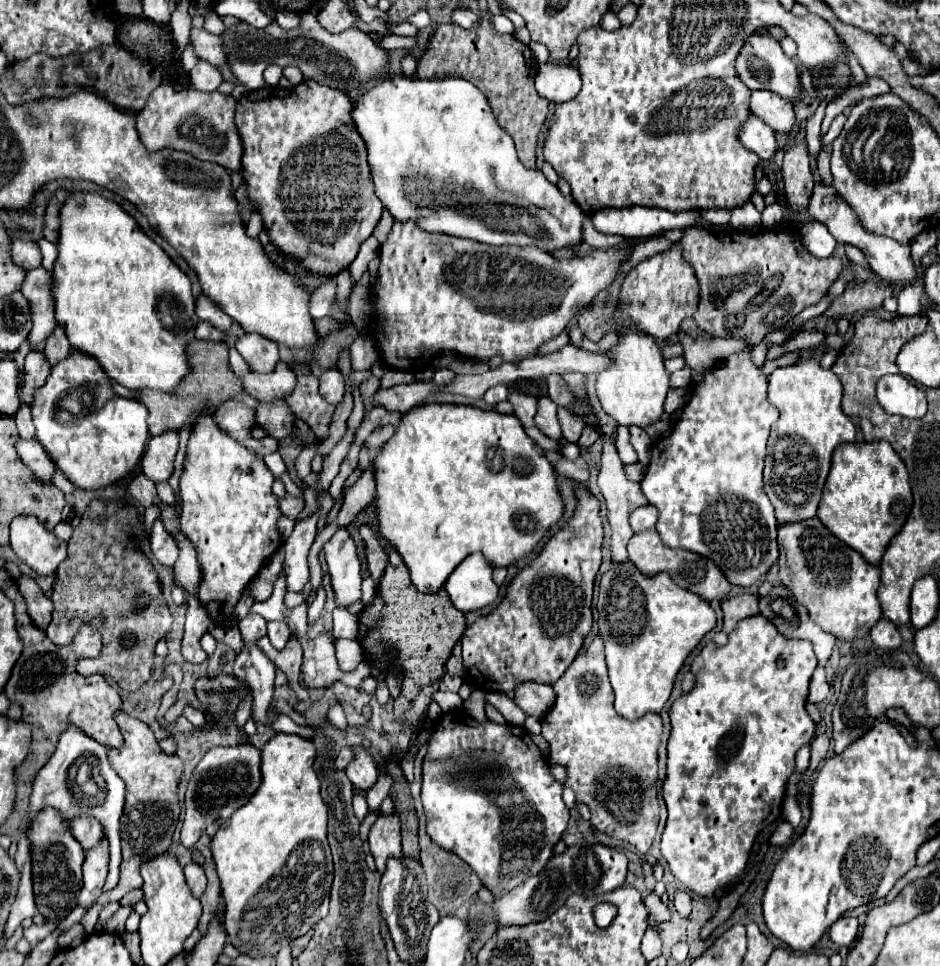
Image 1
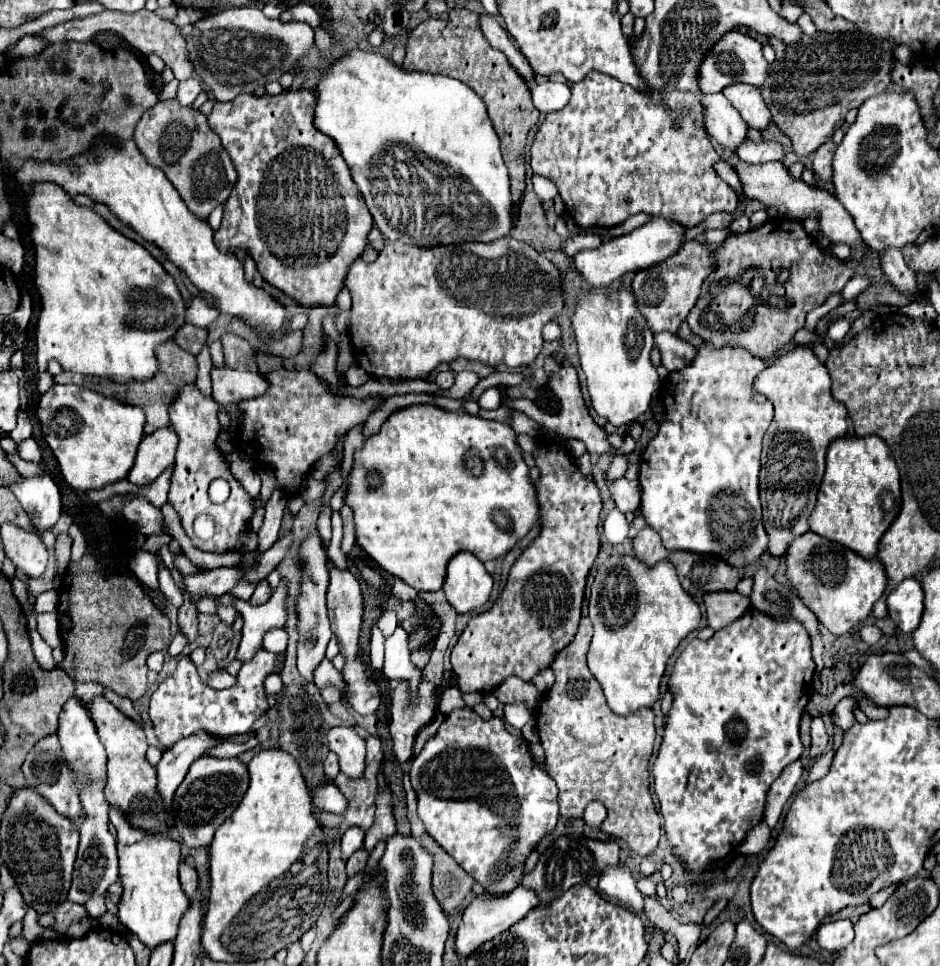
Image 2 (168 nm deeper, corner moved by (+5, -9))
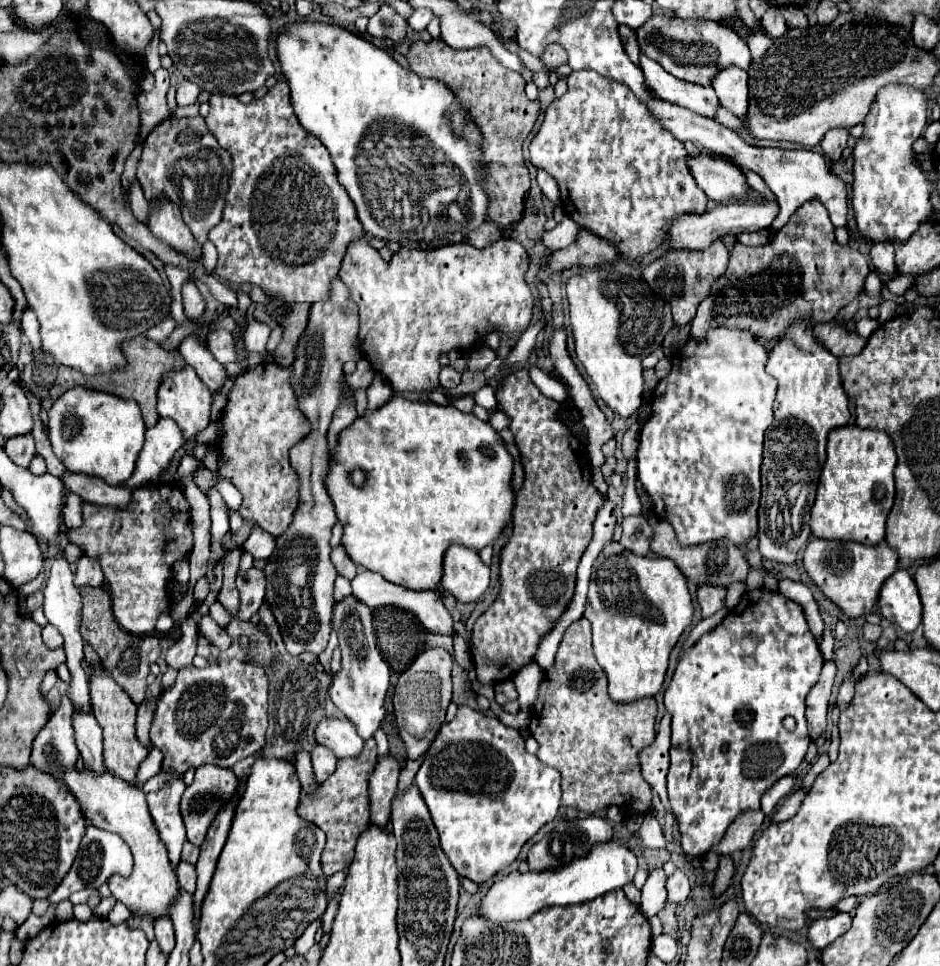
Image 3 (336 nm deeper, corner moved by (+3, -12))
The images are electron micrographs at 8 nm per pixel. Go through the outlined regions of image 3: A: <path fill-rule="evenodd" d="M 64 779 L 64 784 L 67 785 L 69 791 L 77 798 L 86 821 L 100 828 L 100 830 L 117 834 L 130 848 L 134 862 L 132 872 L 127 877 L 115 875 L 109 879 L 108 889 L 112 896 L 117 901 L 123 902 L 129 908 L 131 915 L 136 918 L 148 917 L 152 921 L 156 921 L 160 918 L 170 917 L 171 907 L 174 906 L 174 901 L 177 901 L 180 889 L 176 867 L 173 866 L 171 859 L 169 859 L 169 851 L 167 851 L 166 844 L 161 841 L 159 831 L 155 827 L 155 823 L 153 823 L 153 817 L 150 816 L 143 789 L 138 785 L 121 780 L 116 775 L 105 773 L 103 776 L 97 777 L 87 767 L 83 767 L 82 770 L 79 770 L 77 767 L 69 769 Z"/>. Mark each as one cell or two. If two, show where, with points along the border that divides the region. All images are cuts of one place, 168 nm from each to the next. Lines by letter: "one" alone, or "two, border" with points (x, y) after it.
A: one

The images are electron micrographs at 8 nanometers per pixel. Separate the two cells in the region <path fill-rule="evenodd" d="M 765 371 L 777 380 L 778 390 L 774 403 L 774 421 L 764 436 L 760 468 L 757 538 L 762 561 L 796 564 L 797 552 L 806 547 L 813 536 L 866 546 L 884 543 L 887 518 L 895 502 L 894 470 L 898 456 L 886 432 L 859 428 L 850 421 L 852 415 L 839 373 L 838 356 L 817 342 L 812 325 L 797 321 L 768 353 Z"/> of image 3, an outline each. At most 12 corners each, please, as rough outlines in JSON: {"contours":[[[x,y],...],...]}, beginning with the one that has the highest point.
{"contours":[[[797,321],[760,468],[758,552],[812,539],[829,432],[850,425],[838,356]],[[829,432],[812,535],[884,543],[898,456],[886,432]]]}

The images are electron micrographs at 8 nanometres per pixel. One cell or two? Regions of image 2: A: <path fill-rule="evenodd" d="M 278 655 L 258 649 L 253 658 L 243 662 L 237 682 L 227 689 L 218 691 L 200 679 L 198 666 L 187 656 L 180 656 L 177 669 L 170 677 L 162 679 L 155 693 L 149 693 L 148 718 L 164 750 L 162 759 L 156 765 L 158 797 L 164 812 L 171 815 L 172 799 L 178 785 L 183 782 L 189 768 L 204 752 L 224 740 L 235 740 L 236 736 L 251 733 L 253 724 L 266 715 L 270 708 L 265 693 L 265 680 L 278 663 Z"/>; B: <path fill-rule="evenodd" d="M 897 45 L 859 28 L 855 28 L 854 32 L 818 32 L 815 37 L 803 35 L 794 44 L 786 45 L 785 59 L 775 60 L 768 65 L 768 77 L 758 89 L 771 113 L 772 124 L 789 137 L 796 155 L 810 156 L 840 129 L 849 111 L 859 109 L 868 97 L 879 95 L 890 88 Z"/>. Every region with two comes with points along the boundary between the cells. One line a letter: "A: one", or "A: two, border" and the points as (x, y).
A: two, border (220, 741), (200, 731), (195, 735), (183, 737), (168, 748), (163, 749)
B: one

